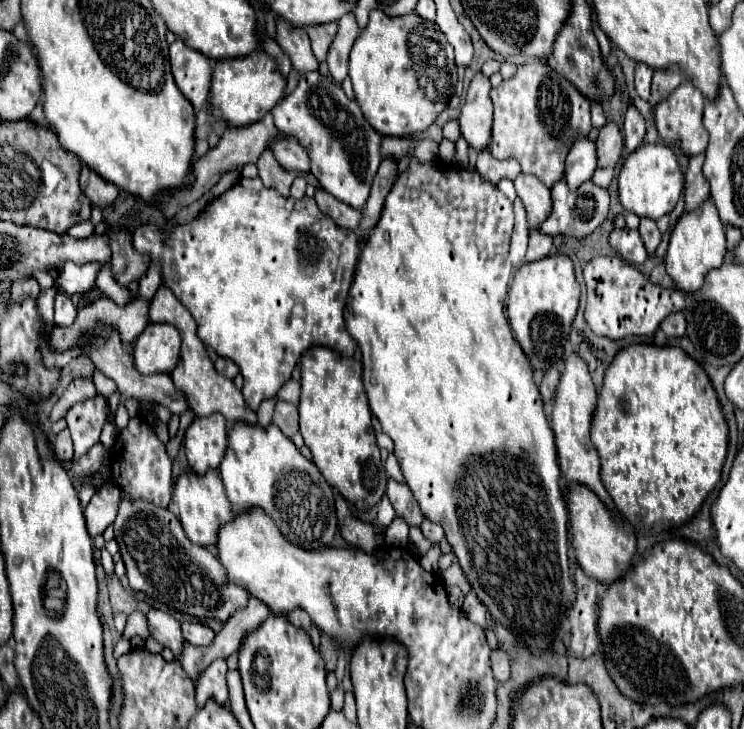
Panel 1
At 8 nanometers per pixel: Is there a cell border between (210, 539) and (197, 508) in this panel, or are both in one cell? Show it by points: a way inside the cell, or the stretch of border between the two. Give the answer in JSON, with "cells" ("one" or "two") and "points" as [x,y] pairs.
{"cells":"one","points":[[199,520]]}

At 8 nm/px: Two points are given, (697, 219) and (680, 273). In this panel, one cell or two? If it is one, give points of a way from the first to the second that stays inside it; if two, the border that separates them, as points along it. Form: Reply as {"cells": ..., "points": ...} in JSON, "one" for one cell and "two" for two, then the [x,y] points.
{"cells":"one","points":[[679,233],[674,250]]}

